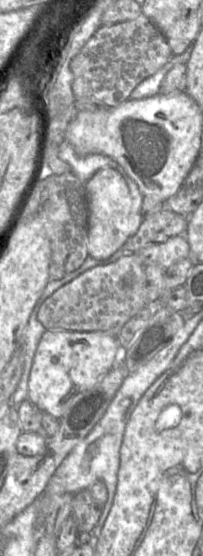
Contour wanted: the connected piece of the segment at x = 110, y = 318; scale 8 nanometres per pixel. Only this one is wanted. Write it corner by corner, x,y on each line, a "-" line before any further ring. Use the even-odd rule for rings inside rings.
128,253
113,263
88,269
57,289
42,303
38,320
47,330
104,332
117,336
124,324
146,306
144,264
136,253

